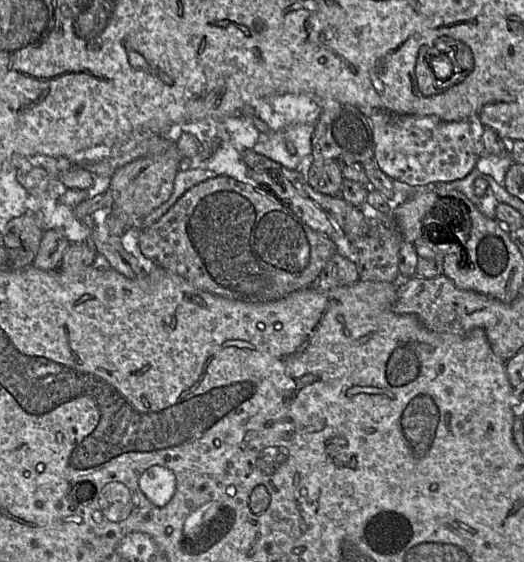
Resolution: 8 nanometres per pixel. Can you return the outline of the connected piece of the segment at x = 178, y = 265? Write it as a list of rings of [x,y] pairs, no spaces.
[[[225,175],[205,180],[186,191],[158,221],[140,230],[139,235],[139,245],[144,257],[156,266],[181,276],[199,290],[225,299],[250,303],[279,300],[295,291],[312,287],[328,261],[337,253],[337,246],[330,237],[313,230],[271,192]]]

